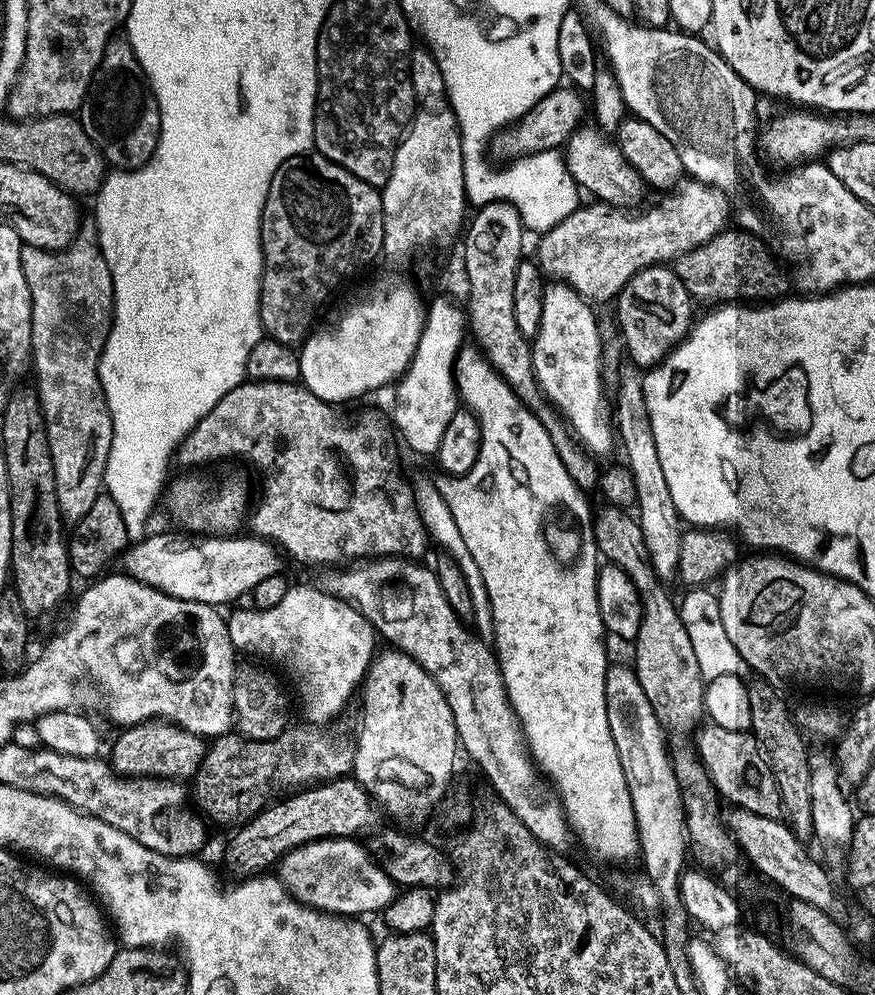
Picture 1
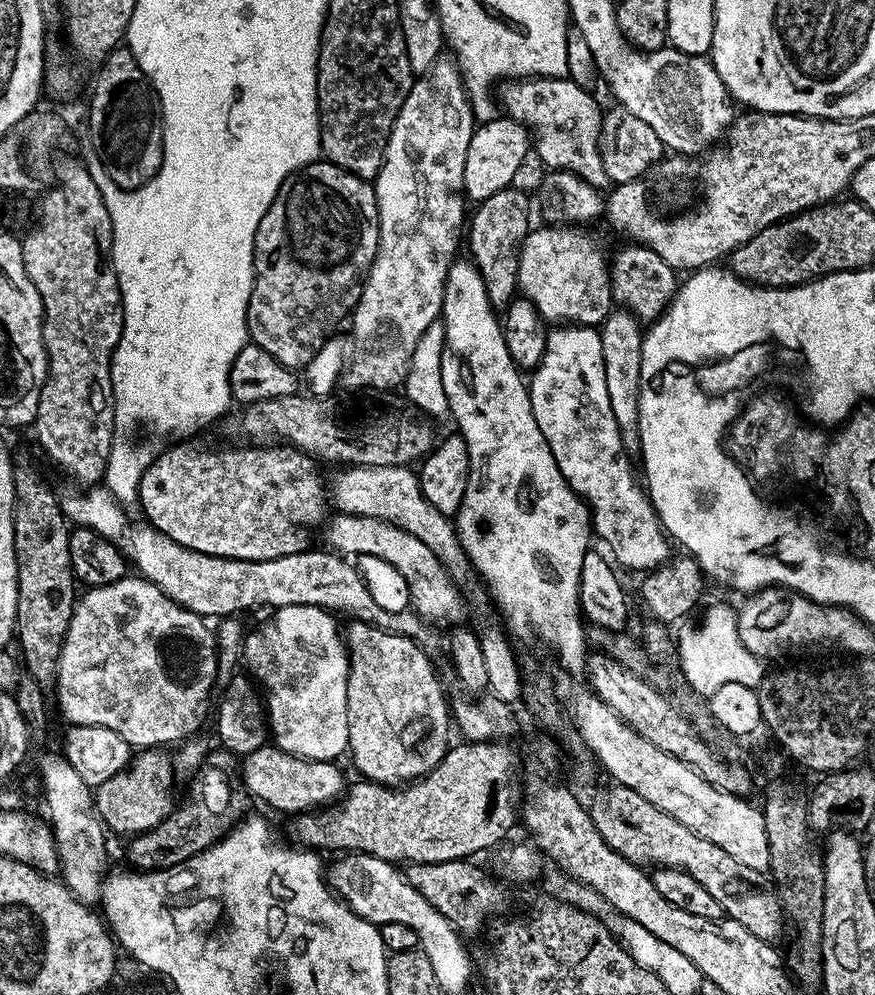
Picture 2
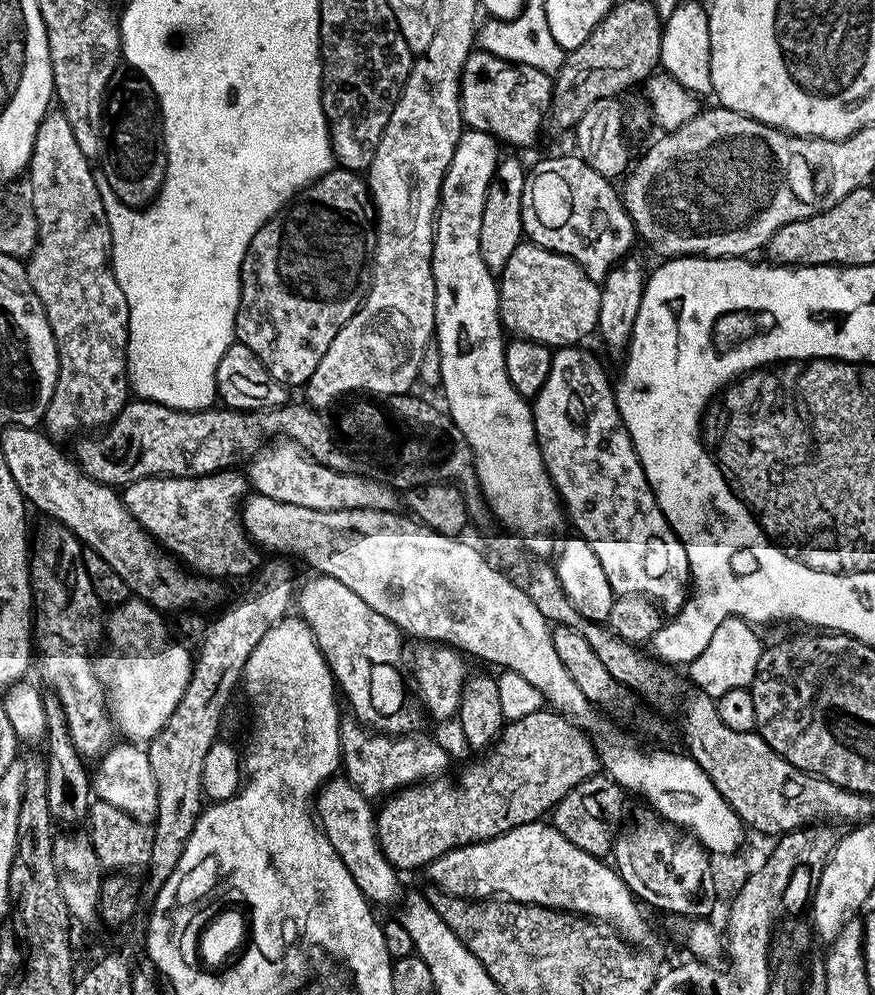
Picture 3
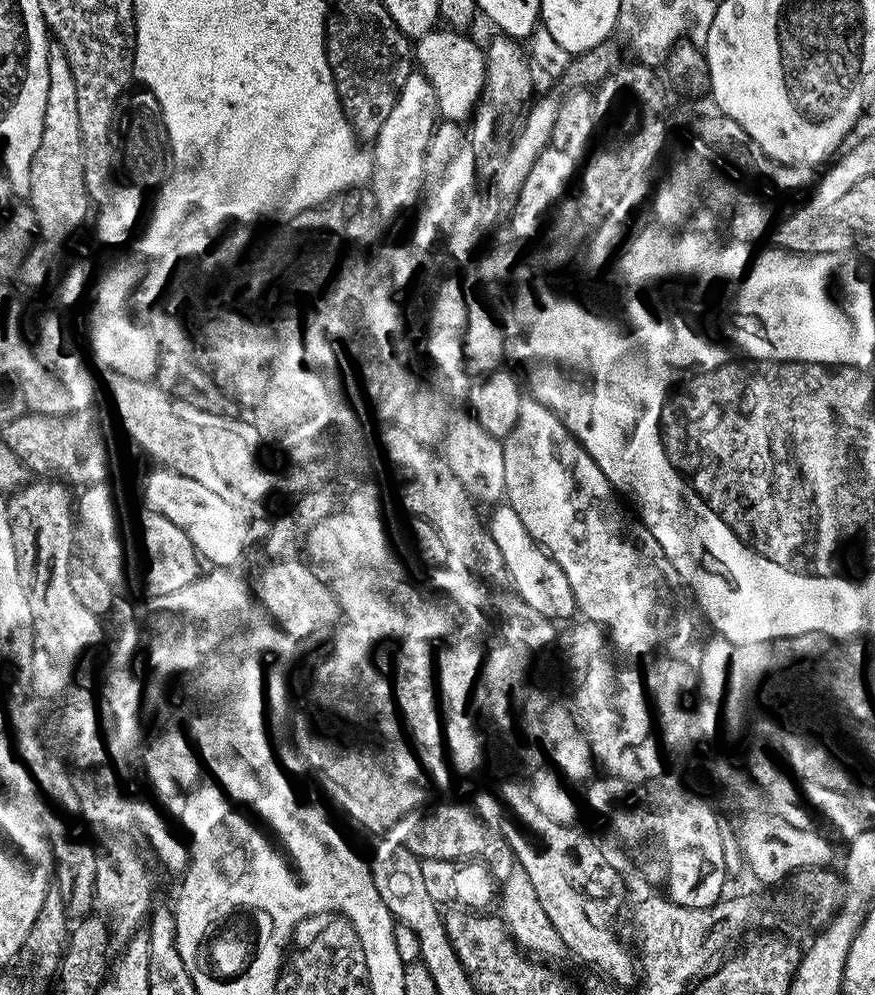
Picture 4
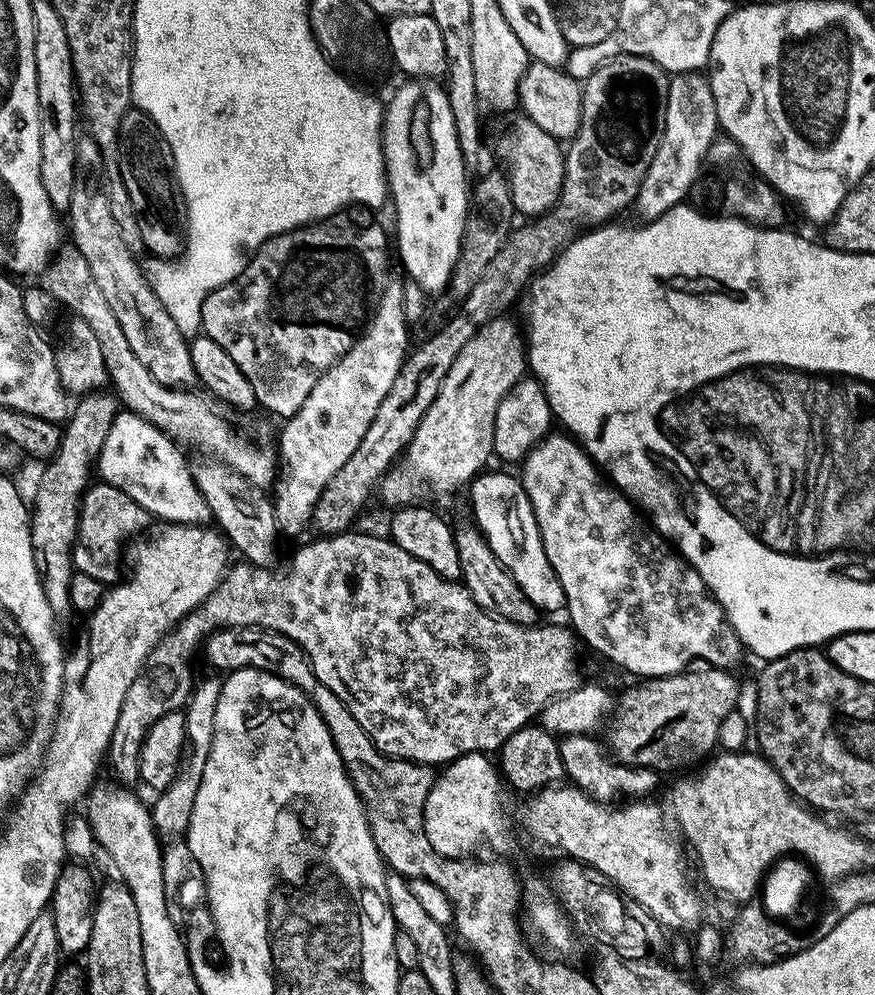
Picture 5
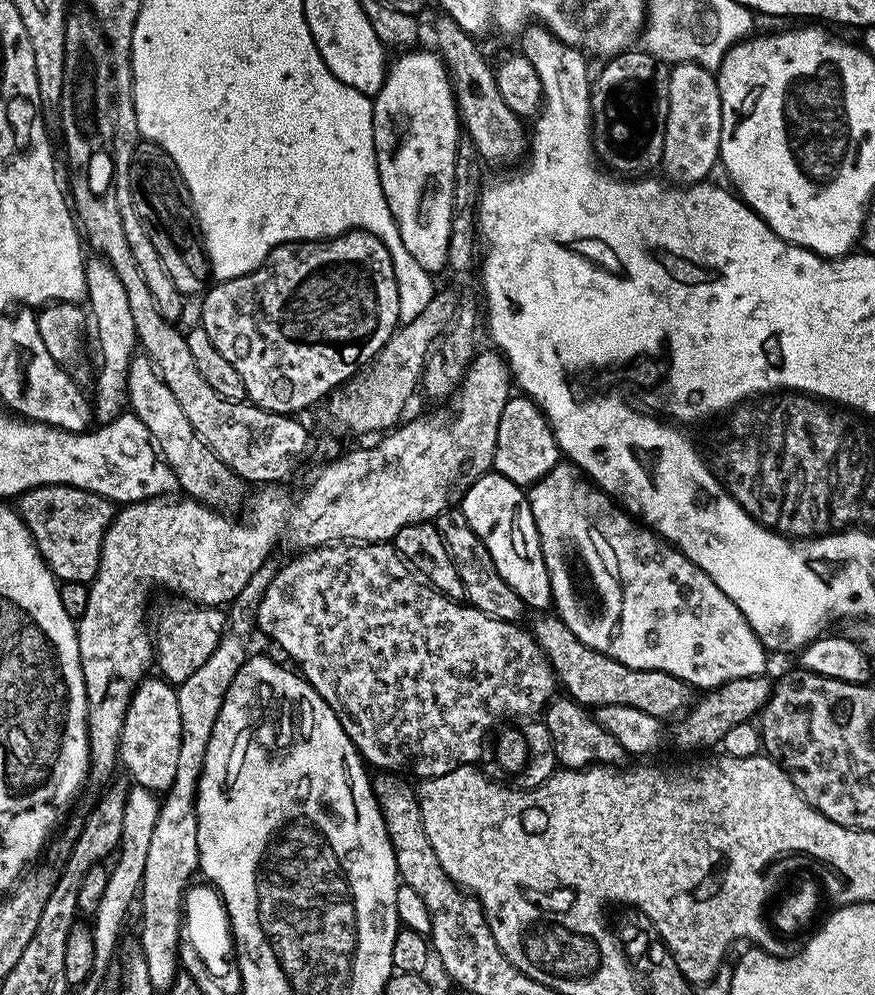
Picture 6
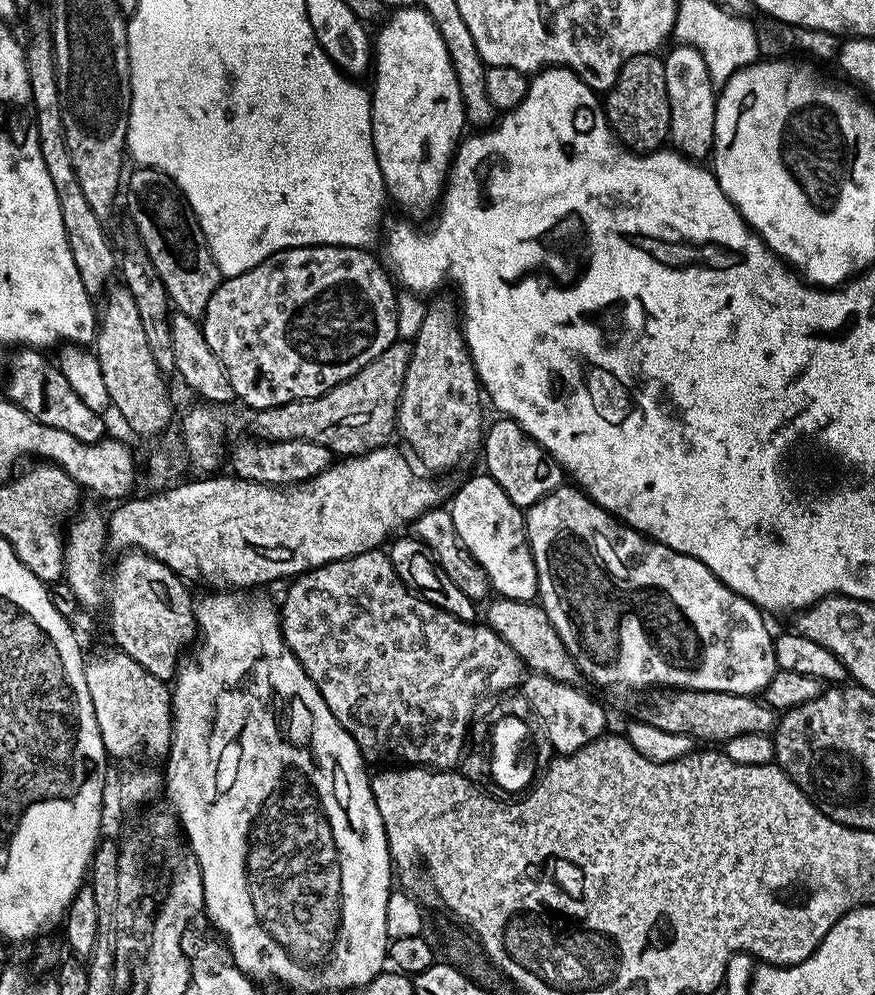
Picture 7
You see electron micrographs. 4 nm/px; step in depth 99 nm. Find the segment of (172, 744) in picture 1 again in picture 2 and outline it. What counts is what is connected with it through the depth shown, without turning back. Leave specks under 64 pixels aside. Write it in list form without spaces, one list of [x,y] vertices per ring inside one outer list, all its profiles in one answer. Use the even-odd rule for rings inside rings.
[[[163,747],[141,748],[133,755],[128,767],[114,778],[102,782],[94,790],[94,812],[109,833],[131,838],[148,832],[168,819],[172,804],[172,756]]]

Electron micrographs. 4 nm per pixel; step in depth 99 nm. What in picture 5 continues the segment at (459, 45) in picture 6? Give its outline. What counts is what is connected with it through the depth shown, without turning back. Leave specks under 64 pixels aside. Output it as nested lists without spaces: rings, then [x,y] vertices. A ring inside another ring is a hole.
[[[523,114],[507,117],[504,132],[496,140],[494,156],[508,163],[506,175],[512,190],[512,207],[524,218],[532,218],[545,210],[551,209],[560,199],[564,187],[564,162],[561,141],[555,140],[542,126],[534,126],[530,118]],[[509,119],[509,120],[508,120]],[[544,208],[544,209],[543,209]],[[536,212],[536,213],[535,213]]]

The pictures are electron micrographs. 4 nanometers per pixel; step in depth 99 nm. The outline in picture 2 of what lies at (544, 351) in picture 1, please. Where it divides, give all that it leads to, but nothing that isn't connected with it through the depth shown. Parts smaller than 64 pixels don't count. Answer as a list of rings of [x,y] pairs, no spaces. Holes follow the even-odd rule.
[[[592,326],[553,327],[546,338],[546,354],[542,354],[542,362],[531,376],[528,397],[532,403],[534,422],[538,422],[538,430],[542,430],[546,446],[550,446],[550,454],[554,454],[558,470],[562,470],[562,478],[566,478],[569,486],[588,505],[595,535],[608,543],[613,556],[611,559],[621,569],[633,568],[639,574],[647,574],[665,564],[670,559],[670,540],[647,491],[638,476],[636,481],[632,473],[629,453],[624,450],[618,422],[614,422],[614,410],[610,410],[610,397],[606,395],[606,369],[602,366],[602,338],[599,331]]]

